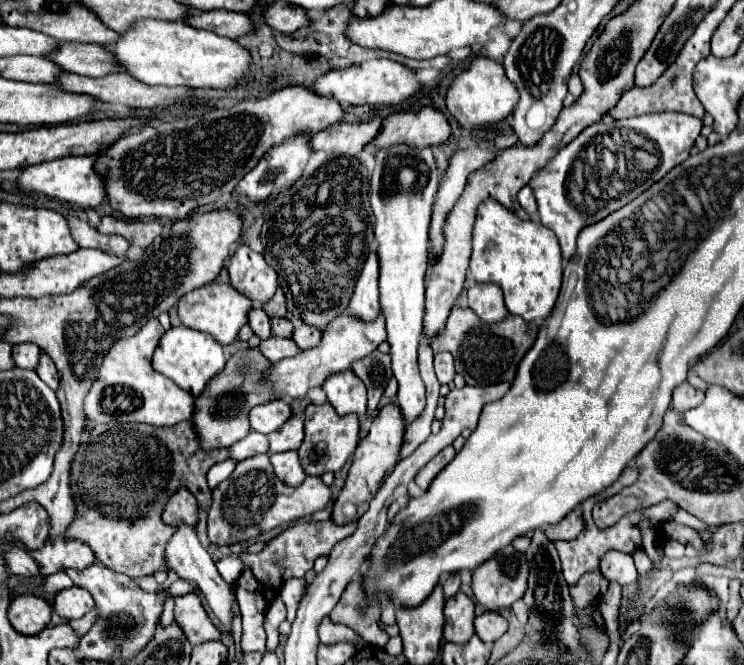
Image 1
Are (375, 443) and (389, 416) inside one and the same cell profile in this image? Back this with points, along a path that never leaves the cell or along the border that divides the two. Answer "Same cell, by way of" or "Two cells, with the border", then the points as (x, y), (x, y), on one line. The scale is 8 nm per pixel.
Same cell, by way of (383, 430)

